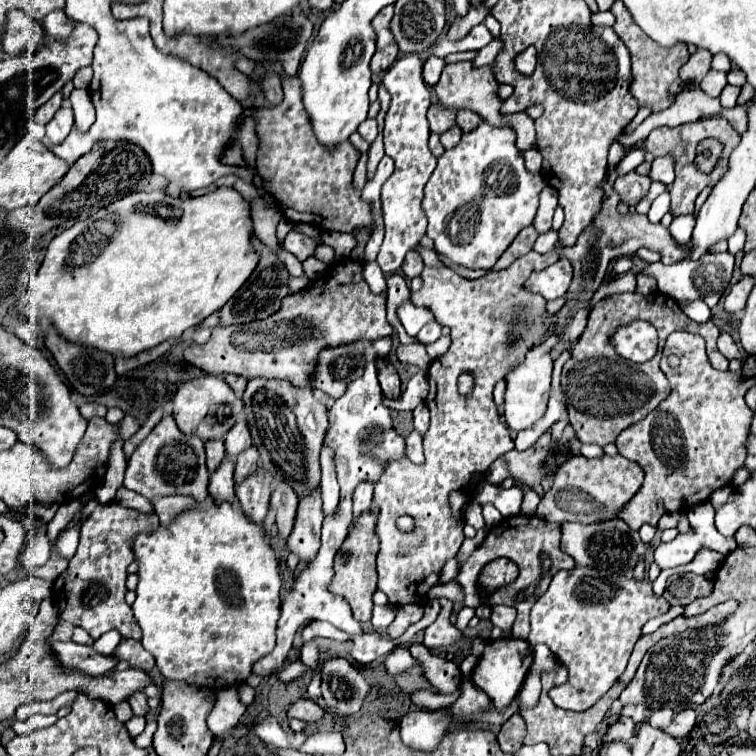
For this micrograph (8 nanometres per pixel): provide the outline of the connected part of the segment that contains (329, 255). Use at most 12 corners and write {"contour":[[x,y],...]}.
{"contour":[[326,244],[316,246],[315,257],[328,265],[334,260],[334,250]]}

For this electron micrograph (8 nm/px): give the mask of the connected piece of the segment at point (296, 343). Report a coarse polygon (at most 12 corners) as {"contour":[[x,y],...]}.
{"contour":[[344,258],[266,320],[184,350],[208,374],[312,388],[316,356],[380,340],[386,292]]}

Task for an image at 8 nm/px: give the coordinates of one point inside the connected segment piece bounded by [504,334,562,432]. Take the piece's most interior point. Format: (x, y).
(527, 386)

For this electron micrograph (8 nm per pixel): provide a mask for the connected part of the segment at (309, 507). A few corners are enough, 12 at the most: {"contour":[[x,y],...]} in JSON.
{"contour":[[320,490],[298,504],[288,550],[312,562],[320,550]]}

